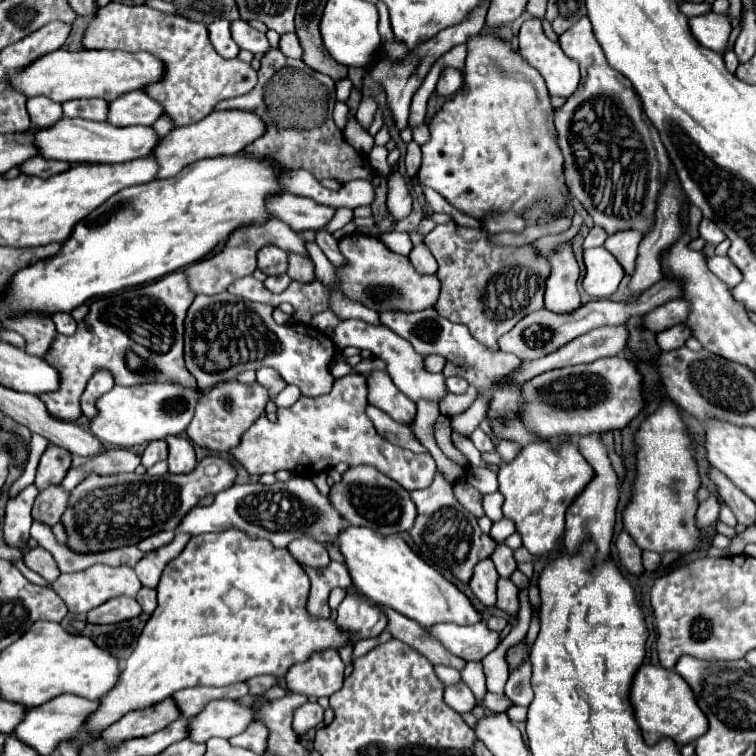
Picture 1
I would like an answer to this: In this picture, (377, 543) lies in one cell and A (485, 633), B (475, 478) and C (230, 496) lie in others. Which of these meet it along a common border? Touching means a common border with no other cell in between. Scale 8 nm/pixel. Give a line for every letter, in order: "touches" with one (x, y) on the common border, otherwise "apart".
A: touches (455, 623)
B: apart
C: touches (339, 534)

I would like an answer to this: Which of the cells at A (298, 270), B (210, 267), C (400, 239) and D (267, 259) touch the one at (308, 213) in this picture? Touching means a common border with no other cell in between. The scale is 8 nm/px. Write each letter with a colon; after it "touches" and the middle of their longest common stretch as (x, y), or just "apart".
A: apart
B: touches (286, 224)
C: apart
D: apart

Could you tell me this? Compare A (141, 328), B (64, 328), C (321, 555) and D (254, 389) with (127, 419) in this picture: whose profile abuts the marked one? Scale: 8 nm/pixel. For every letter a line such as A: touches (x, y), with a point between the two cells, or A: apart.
A: touches (157, 382)
B: apart
C: apart
D: touches (193, 412)

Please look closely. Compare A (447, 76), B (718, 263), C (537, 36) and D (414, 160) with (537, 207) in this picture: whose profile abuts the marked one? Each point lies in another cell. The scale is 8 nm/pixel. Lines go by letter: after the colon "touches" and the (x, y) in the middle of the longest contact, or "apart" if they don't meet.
A: touches (457, 90)
B: apart
C: touches (543, 81)
D: touches (421, 160)

